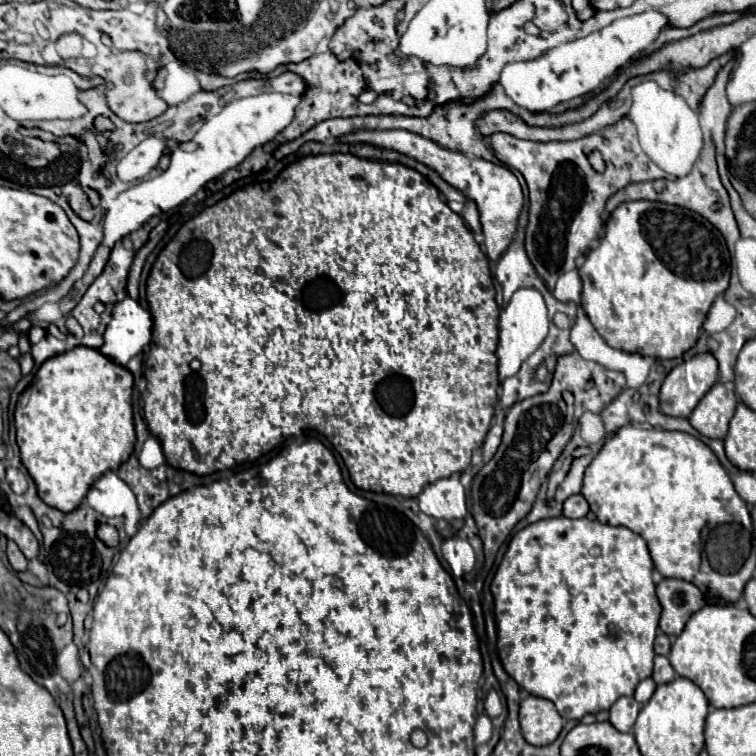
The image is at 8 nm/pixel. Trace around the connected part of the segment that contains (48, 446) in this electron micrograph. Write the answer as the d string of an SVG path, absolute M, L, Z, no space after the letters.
M76 346L64 354L48 358L36 372L32 386L16 404L16 442L20 460L32 476L38 496L52 508L72 512L80 506L88 488L108 470L118 470L134 450L132 420L132 386L134 378L128 368L108 360L94 348Z

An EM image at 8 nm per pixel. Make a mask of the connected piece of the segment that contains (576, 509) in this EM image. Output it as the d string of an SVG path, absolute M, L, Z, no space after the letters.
M576 494L576 496L570 496L566 502L564 502L564 516L566 518L582 518L588 514L588 502L582 494Z

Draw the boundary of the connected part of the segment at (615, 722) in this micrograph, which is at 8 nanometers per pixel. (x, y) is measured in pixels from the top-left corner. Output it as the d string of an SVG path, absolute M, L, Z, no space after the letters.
M632 696L618 698L610 708L610 724L620 732L630 732L638 718L640 708L642 706Z

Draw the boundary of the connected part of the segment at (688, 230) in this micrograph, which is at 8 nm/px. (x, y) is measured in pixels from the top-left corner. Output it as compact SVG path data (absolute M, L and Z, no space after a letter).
M638 200L624 202L610 214L600 246L588 252L578 272L582 278L580 304L606 344L664 360L680 358L696 344L714 298L728 288L730 254L722 234L700 214L664 202Z

